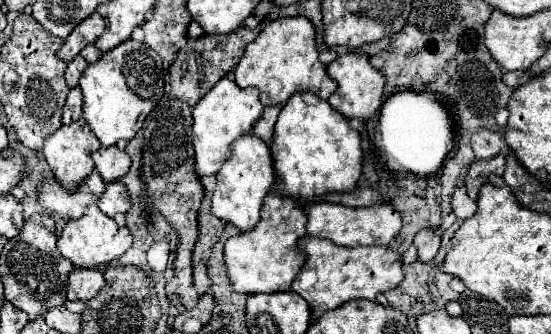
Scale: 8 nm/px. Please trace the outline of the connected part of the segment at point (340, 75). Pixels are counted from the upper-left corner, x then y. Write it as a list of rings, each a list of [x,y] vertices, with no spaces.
[[[345,52],[327,66],[327,74],[337,82],[337,90],[329,96],[327,102],[345,118],[365,118],[367,120],[367,118],[373,118],[375,112],[381,108],[385,76],[379,70],[371,68],[369,56]]]

